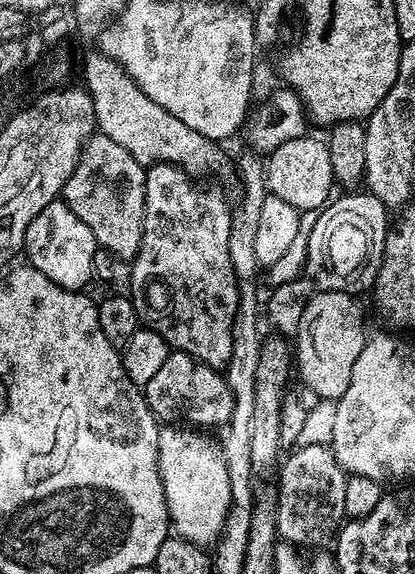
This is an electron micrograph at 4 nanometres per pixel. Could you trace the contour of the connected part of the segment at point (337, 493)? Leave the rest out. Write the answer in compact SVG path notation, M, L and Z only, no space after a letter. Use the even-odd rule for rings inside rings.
M298 446L293 453L285 464L280 464L281 476L277 479L277 534L301 549L317 547L328 539L330 542L346 518L343 493L347 489L347 473L339 465L332 446Z

